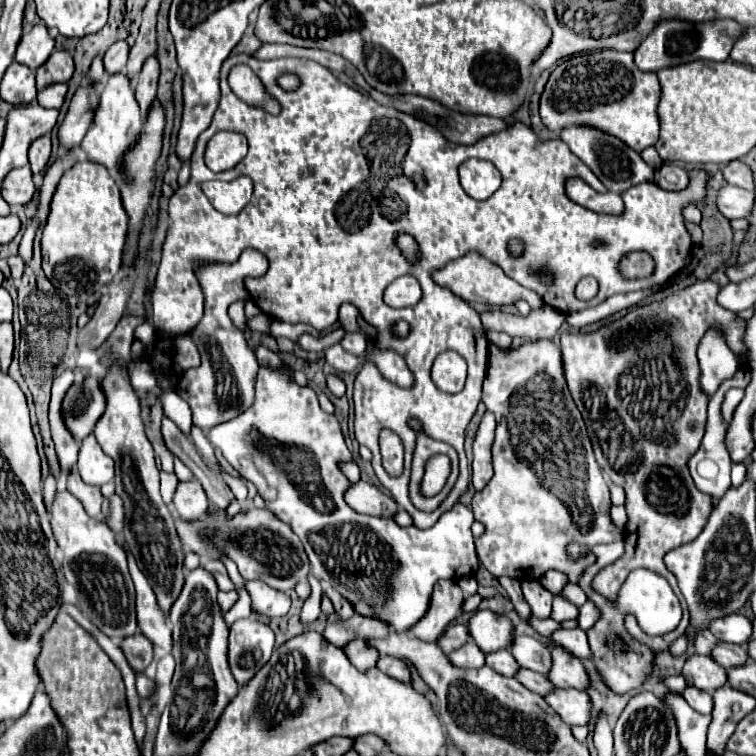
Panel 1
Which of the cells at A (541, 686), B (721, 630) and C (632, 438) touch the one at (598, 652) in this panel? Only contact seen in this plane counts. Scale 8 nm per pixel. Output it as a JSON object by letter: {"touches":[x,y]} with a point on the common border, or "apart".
{"A":"apart","B":"apart","C":{"touches":[594,577]}}

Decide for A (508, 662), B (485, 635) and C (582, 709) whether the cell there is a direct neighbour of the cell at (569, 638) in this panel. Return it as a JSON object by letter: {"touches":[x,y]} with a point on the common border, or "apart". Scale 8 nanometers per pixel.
{"A":"apart","B":"apart","C":"apart"}

